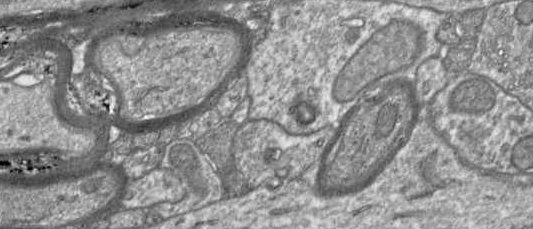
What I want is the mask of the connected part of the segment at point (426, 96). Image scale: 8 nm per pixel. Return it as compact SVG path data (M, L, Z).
M439 56L425 60L416 73L415 98L421 107L427 107L434 96L443 89L450 79L450 73Z

